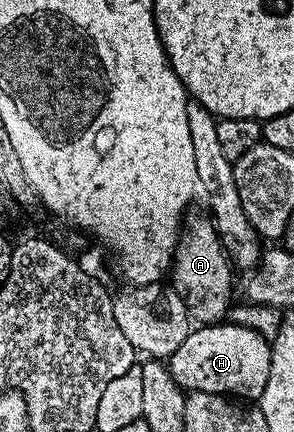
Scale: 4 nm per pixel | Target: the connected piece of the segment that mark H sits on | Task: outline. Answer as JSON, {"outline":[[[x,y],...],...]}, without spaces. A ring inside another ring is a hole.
{"outline":[[[200,324],[173,351],[169,368],[178,388],[192,393],[221,393],[235,399],[258,399],[269,383],[271,341],[247,325]]]}

